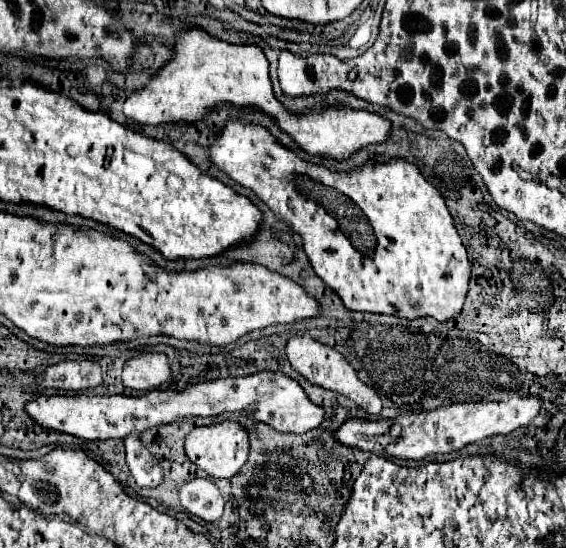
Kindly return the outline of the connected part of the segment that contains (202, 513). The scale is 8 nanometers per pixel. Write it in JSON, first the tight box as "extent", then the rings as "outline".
{"extent":[180,477,224,521],"outline":[[[210,477],[188,481],[186,489],[180,489],[180,503],[186,511],[204,521],[216,521],[224,507],[224,499]]]}

